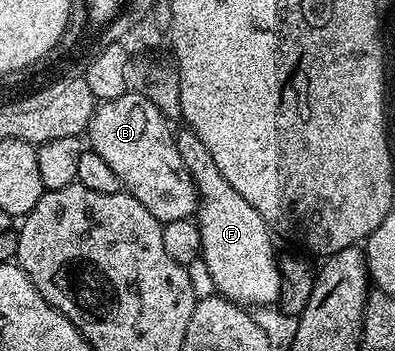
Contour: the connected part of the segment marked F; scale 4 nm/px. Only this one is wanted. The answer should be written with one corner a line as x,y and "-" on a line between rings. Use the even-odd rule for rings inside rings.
187,126
181,127
181,132
175,133
178,154
182,154
182,162
186,162
186,170
190,172
190,178
196,187
198,203
196,206
195,224
201,234
200,256
203,259
206,270
210,270
210,278
214,282
216,292
224,296
233,303
241,306
251,306
250,304
264,304
260,306
272,306
279,301
281,291
280,266
278,263
278,253
272,249
273,233
270,231
268,223
222,178
218,166
210,158
210,150
206,150
202,138
194,134

